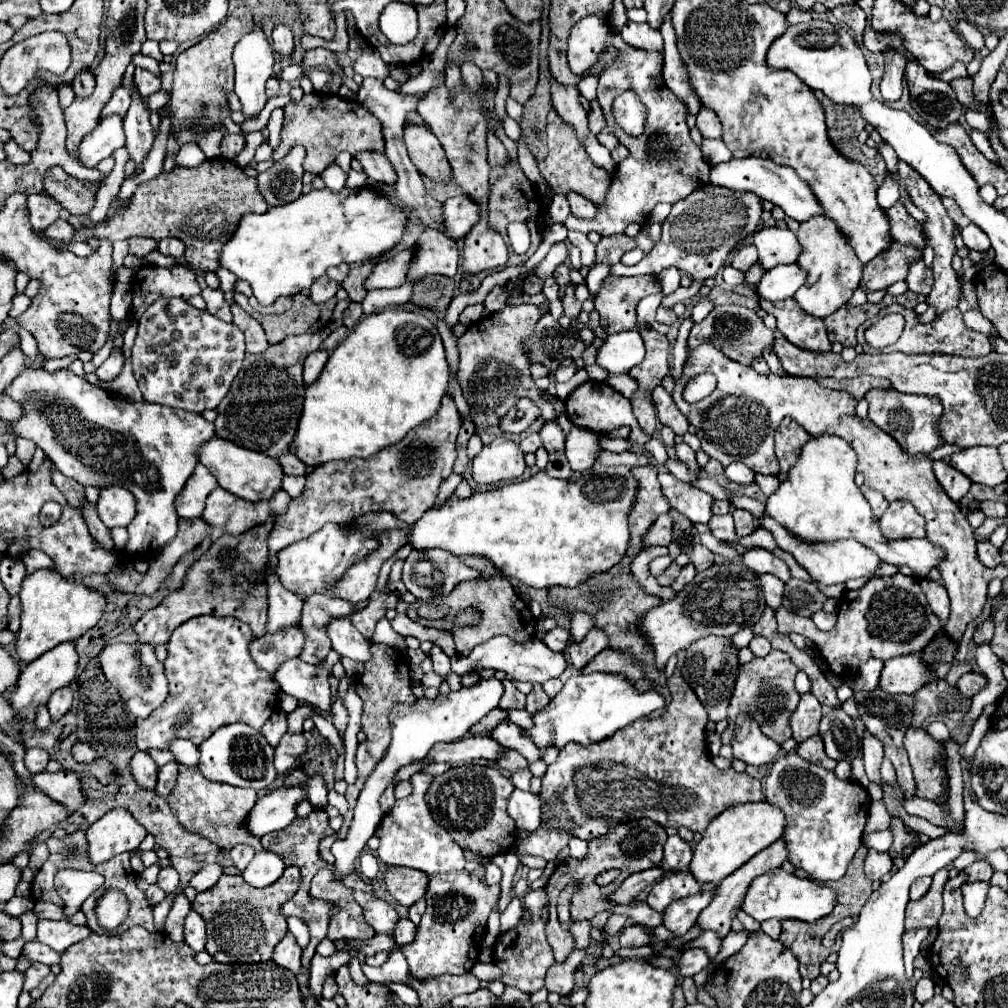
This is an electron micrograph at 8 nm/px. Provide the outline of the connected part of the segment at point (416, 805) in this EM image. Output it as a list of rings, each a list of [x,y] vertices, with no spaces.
[[[421,772],[421,774],[411,776],[413,794],[403,800],[397,800],[395,806],[383,816],[383,820],[375,832],[375,836],[381,840],[381,846],[377,848],[377,858],[381,862],[385,862],[389,866],[415,868],[415,870],[425,872],[427,876],[443,874],[443,872],[451,872],[451,870],[463,870],[463,866],[465,866],[463,850],[451,838],[451,834],[433,820],[433,816],[423,800],[431,782],[433,782],[431,774]]]

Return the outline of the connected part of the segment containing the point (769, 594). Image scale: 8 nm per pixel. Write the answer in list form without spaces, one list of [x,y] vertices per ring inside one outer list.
[[[771,574],[761,576],[761,588],[767,600],[767,606],[771,606],[773,610],[777,610],[783,602],[783,582]]]

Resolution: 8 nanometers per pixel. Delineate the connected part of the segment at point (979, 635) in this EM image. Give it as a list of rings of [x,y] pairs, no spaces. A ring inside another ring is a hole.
[[[987,620],[985,624],[981,624],[981,626],[977,628],[973,640],[975,640],[975,644],[989,644],[991,638],[993,638],[993,622]]]

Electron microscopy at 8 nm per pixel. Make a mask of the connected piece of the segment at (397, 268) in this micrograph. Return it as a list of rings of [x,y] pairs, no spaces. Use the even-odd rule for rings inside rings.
[[[413,248],[399,252],[397,256],[375,264],[375,270],[371,272],[371,276],[367,276],[363,288],[365,290],[379,290],[379,288],[397,288],[403,284],[405,276],[407,276],[407,268],[411,264],[411,256],[413,256]]]

